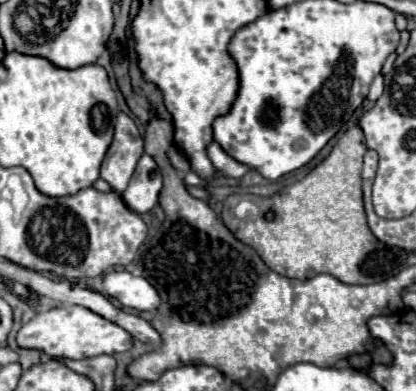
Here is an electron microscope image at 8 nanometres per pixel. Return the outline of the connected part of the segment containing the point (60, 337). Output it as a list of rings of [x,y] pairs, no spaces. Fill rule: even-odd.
[[[79,305],[37,313],[17,333],[17,345],[21,349],[37,349],[37,351],[47,353],[53,359],[87,359],[87,357],[95,357],[103,353],[107,355],[121,353],[121,351],[131,349],[131,341],[133,339],[125,329],[113,325],[111,321]]]

